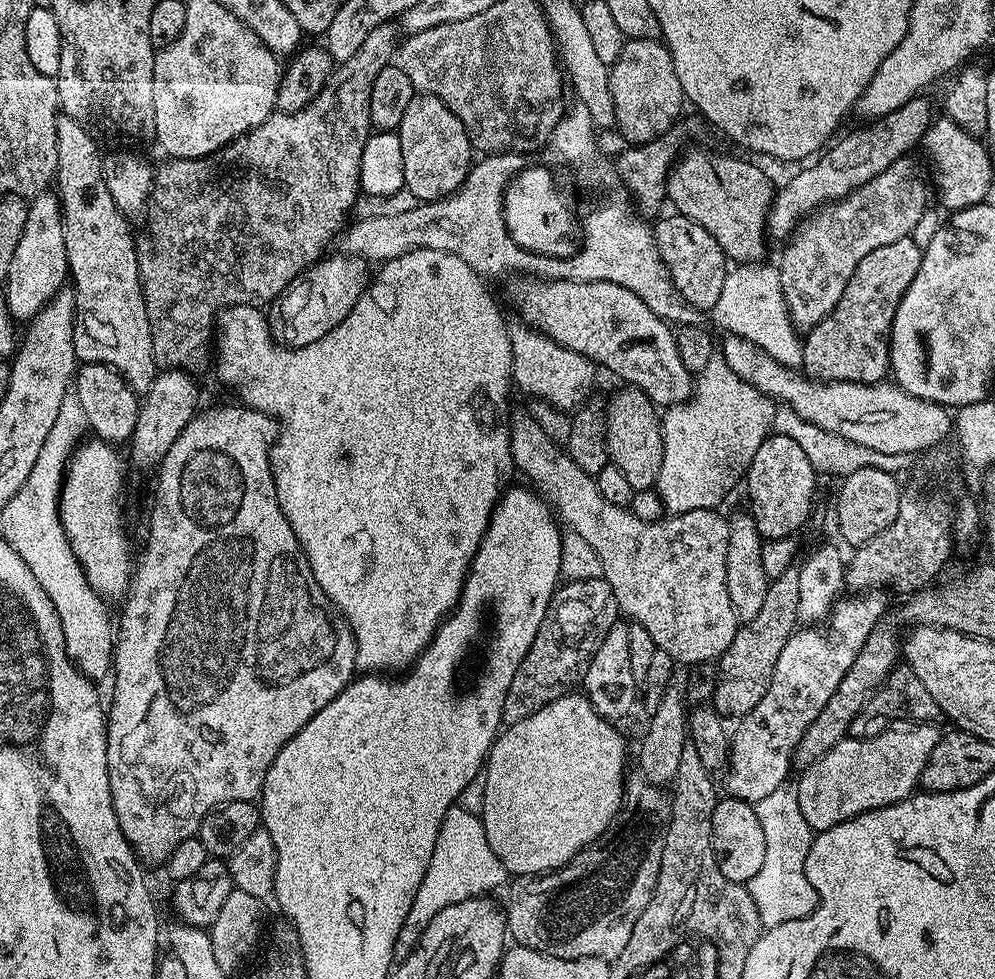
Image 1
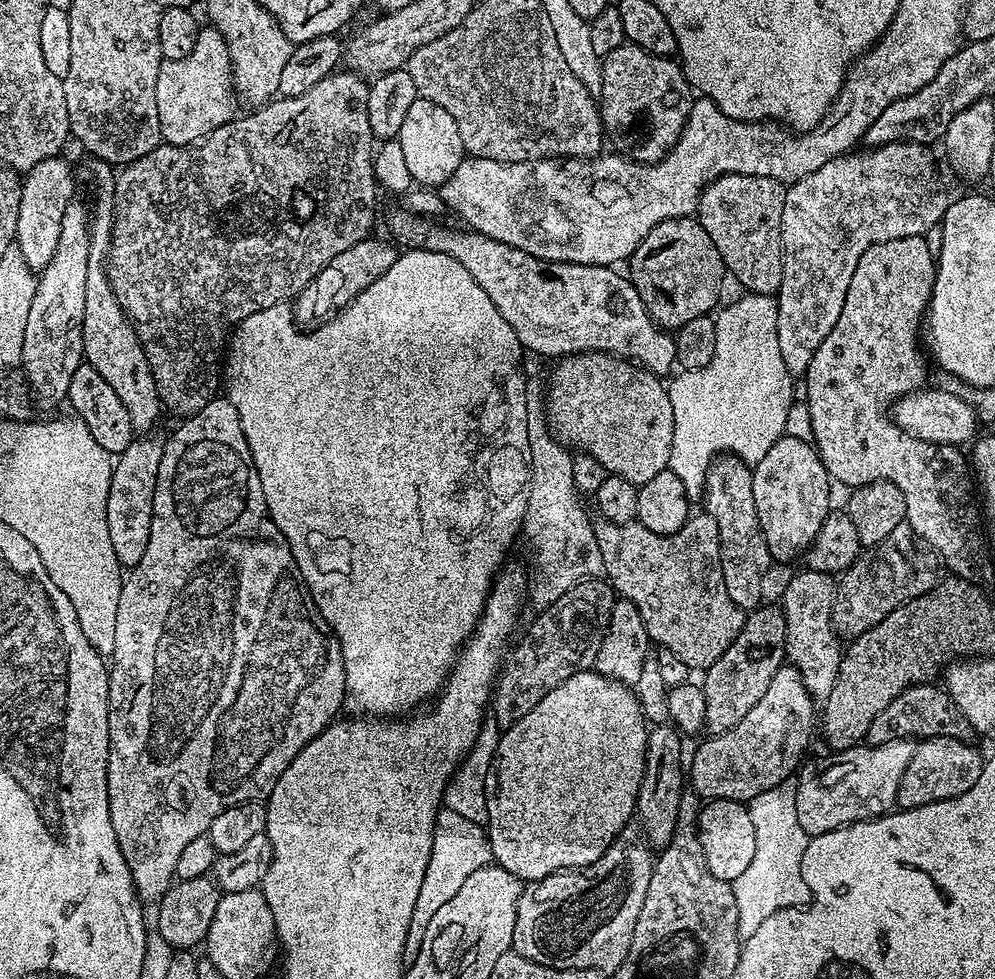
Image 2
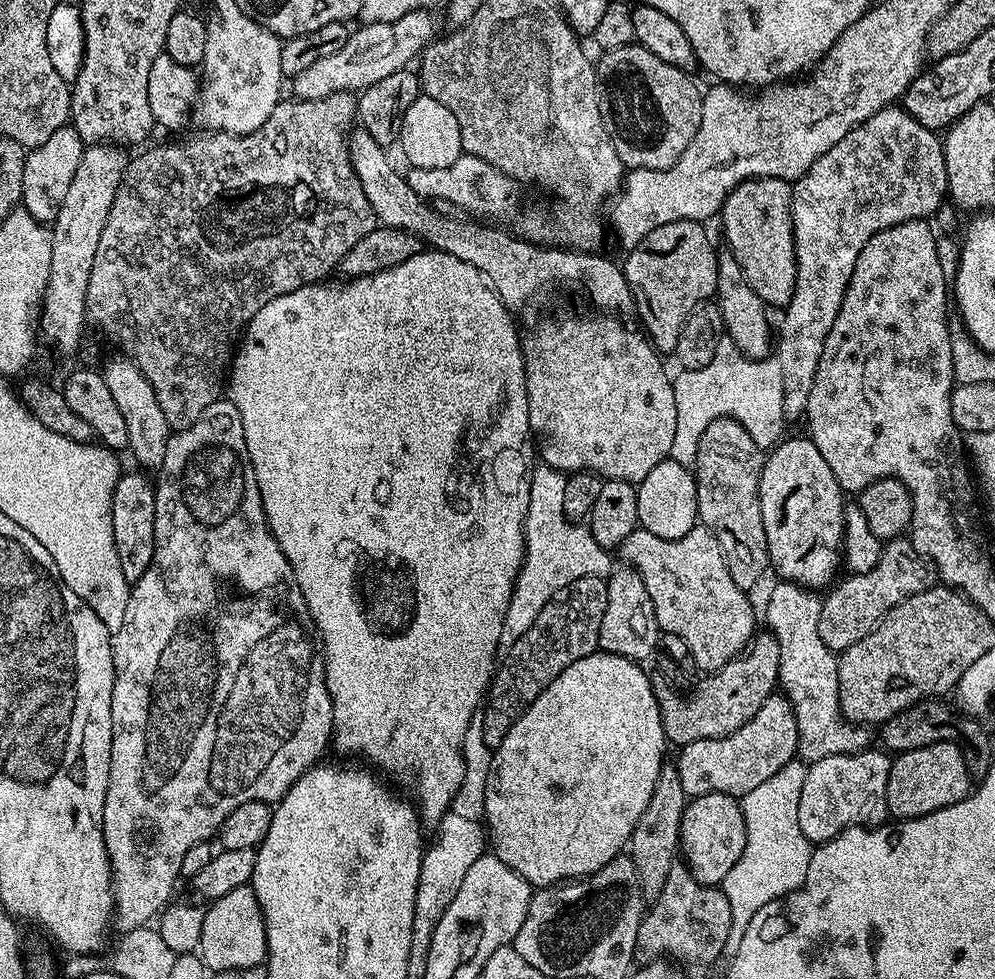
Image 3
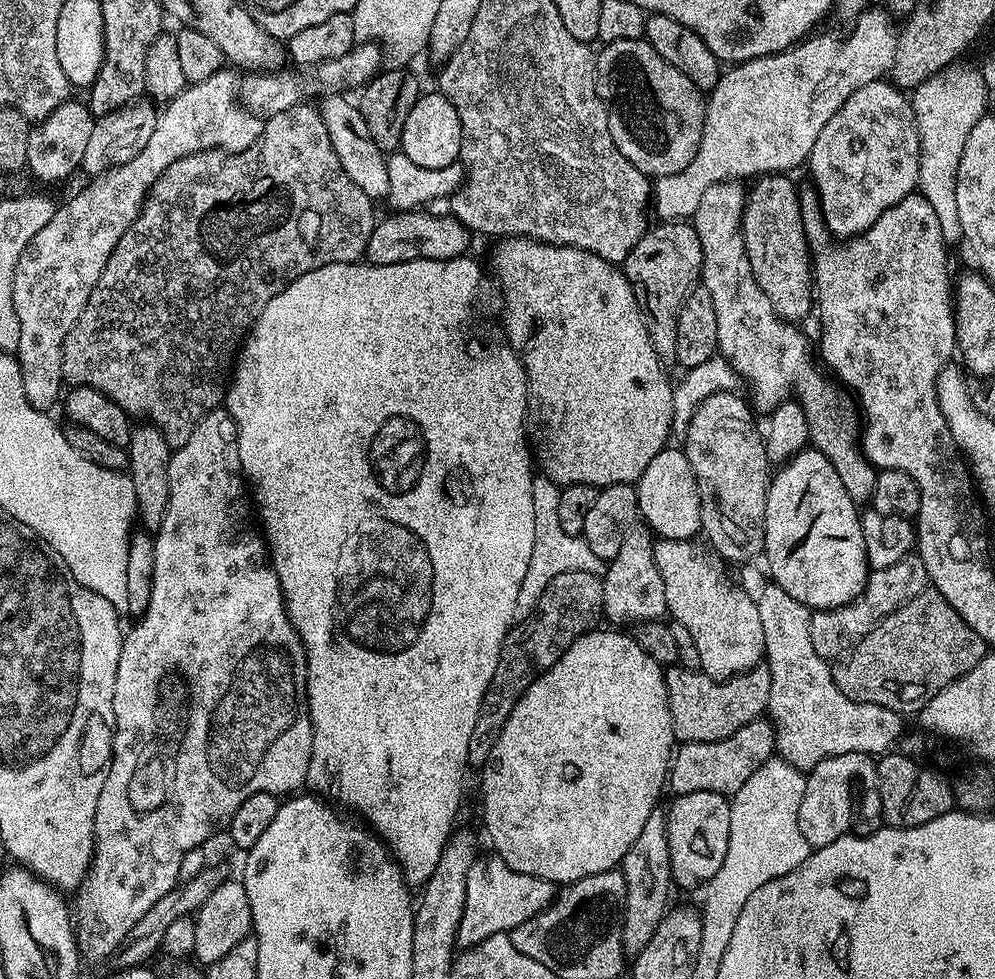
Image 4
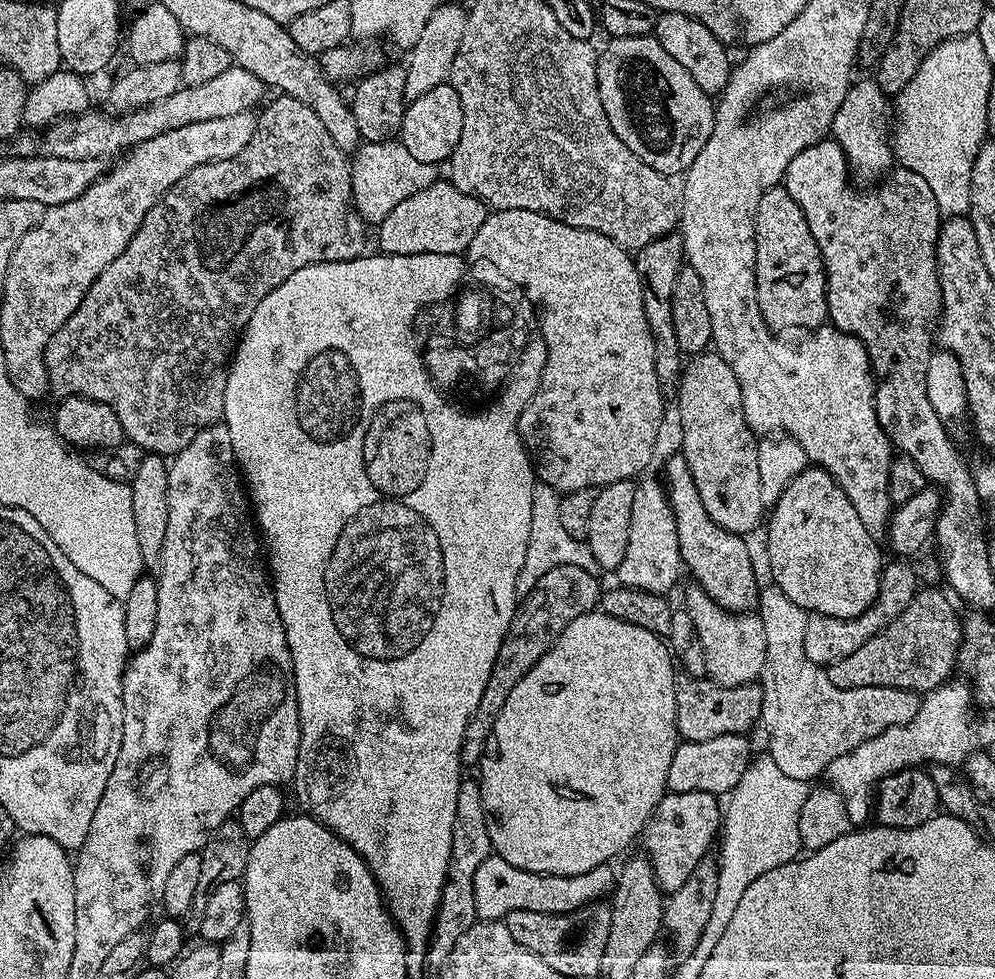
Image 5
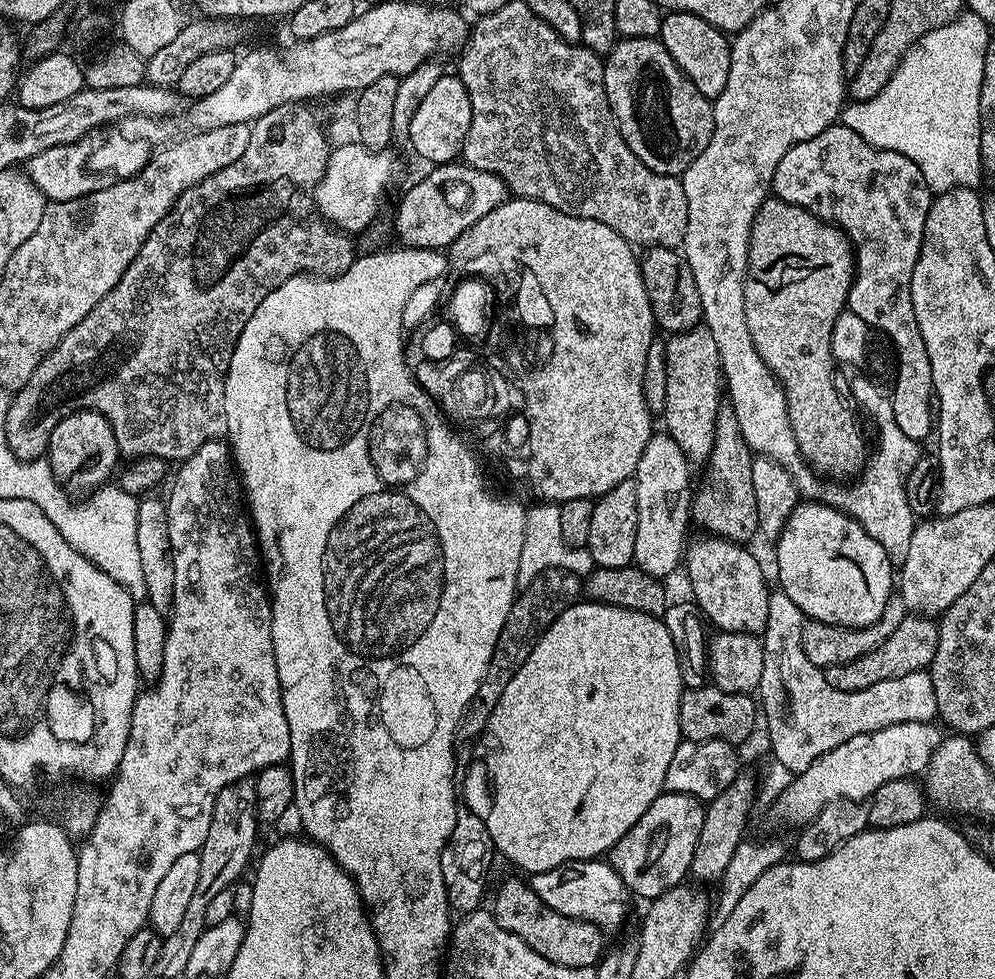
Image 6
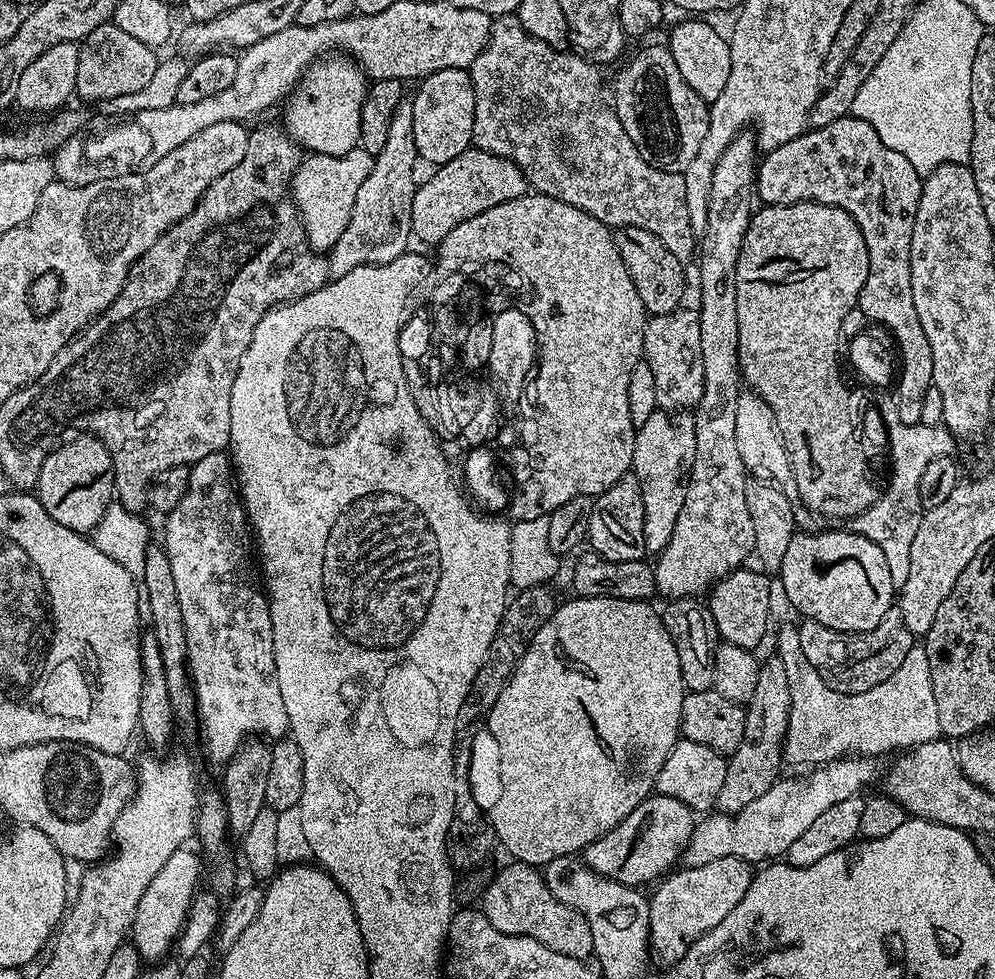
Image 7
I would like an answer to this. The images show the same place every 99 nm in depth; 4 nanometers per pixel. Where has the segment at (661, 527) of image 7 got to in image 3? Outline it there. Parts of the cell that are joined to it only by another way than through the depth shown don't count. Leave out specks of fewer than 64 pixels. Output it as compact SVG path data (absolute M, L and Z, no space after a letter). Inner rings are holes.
M631 566L617 567L606 583L608 597L606 614L602 614L599 651L644 662L644 659L658 648L662 640L662 633L654 614L654 604L650 602L650 594L646 594L642 578Z

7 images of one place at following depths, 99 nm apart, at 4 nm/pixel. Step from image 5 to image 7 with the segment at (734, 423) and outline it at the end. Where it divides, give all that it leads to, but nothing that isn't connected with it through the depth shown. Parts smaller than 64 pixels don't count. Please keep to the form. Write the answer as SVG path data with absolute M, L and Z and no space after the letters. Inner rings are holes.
M681 306L670 314L653 316L645 326L643 363L654 370L654 386L658 390L657 405L669 414L680 414L695 409L702 398L699 386L688 388L692 383L703 381L702 326L700 313L695 307Z

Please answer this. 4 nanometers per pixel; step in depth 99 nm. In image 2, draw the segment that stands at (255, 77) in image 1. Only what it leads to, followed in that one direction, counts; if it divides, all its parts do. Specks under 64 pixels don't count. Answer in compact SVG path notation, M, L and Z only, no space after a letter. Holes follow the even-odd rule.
M213 26L201 27L198 42L186 58L164 60L158 70L158 122L163 143L194 144L237 115L238 93L232 78L232 58L222 34Z

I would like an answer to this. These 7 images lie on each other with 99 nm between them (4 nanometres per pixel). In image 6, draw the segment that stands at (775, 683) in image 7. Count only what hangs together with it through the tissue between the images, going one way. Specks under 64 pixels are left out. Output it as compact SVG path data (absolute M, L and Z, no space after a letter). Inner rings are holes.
M741 774L734 778L734 782L730 782L730 786L726 786L726 790L722 790L722 794L718 794L718 798L707 801L704 810L704 821L702 822L702 834L698 834L698 846L694 846L694 858L690 862L691 879L701 880L701 882L696 881L701 885L712 883L712 885L715 885L724 879L724 871L726 866L730 866L730 858L734 858L734 850L738 850L740 841L745 839L744 826L748 822L748 811L751 810L756 796L758 800L757 777Z

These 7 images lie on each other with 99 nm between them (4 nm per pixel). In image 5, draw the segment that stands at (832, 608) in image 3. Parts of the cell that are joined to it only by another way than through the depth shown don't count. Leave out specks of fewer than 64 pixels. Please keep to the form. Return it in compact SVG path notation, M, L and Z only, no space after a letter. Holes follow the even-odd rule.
M896 558L893 561L893 564L885 563L883 565L876 600L862 614L858 614L854 618L809 615L804 631L804 649L806 658L810 658L810 662L821 666L842 662L842 658L846 658L846 654L854 654L854 650L858 650L858 646L870 642L870 638L874 638L874 634L878 634L887 624L894 622L894 618L898 618L898 614L902 614L902 610L906 610L906 606L910 606L910 602L918 591L916 572L908 565L911 563L905 562L903 559Z

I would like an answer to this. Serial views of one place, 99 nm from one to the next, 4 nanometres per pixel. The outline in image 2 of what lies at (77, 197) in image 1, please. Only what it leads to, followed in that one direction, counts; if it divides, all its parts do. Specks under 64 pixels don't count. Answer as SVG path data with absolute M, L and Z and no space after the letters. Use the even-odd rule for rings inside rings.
M89 159L88 180L92 183L92 196L96 201L90 204L89 228L89 270L87 271L86 308L82 338L84 359L118 394L126 414L130 414L133 433L148 434L160 420L162 405L154 374L146 362L146 354L138 334L132 329L132 321L122 310L108 277L108 252L112 248L112 227L116 213L116 176L113 165L104 160Z

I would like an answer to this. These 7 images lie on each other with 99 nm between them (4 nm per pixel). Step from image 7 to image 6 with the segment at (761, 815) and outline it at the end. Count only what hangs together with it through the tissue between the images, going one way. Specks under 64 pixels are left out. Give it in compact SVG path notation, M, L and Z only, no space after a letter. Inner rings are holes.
M902 722L882 730L860 732L854 738L826 750L806 770L795 773L790 782L776 797L776 816L784 824L803 826L835 800L867 801L869 796L886 782L916 778L928 767L934 750L942 739L941 725L936 722Z

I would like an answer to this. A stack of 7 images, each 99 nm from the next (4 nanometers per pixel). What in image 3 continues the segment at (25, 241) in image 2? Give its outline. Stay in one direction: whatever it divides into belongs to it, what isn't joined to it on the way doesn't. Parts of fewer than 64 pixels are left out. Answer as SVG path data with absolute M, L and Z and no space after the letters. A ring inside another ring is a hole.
M65 126L54 130L54 134L50 134L50 138L42 142L42 146L31 149L25 155L22 170L22 204L35 220L52 222L56 219L70 182L77 173L78 164L82 162L85 147L84 139L75 128Z

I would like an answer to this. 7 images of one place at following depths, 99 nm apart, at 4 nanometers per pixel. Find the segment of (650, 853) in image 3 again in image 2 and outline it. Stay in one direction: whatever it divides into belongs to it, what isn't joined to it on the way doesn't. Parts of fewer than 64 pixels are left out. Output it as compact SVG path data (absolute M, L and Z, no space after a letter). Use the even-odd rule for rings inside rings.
M671 723L655 725L648 733L646 742L646 758L642 786L636 799L636 816L648 846L659 850L667 846L674 836L674 826L678 822L678 802L686 795L686 752L681 733ZM681 740L681 741L680 741Z

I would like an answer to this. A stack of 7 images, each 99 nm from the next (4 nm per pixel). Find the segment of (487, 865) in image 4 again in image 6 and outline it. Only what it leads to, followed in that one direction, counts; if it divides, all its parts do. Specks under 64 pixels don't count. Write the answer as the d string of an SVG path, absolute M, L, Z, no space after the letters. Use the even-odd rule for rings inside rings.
M607 859L575 860L554 866L554 870L533 872L530 883L534 894L538 894L538 898L550 906L550 910L558 910L558 914L566 914L570 918L589 920L605 933L618 931L628 916L629 890Z

